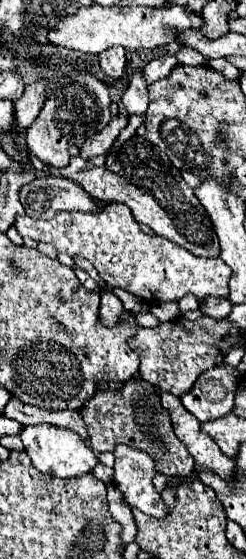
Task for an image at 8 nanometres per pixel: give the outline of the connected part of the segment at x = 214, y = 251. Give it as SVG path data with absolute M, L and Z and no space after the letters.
M139 135L125 141L117 153L107 155L103 167L97 167L77 155L71 157L65 169L49 169L49 173L77 181L95 199L125 203L139 223L151 227L157 235L163 235L197 257L219 257L219 239L207 211L191 193L191 187L183 181L177 167L169 163L167 155Z

